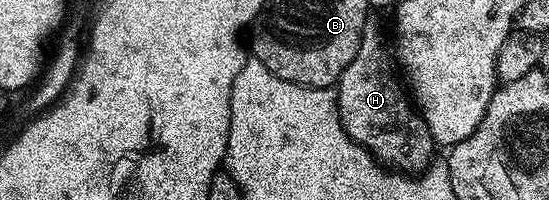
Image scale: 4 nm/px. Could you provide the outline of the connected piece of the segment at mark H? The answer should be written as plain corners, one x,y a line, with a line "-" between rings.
375,20
367,21
357,56
337,83
339,119
347,135
374,154
384,167
395,172
422,172
432,165
437,143
401,82
399,87
391,75
393,54
387,51
387,42
389,46
388,35
383,35

